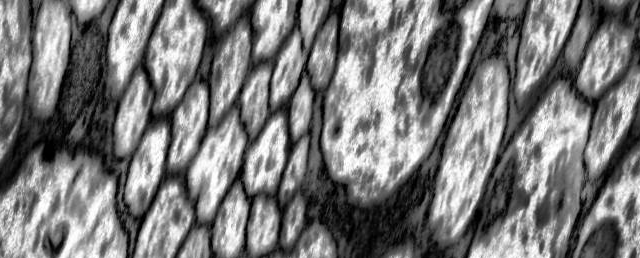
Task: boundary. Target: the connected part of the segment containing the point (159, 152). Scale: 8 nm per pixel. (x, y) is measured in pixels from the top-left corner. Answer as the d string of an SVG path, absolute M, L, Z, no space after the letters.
M165 116L165 120L151 120L149 128L145 128L141 142L131 156L127 182L125 182L125 194L123 194L131 216L141 218L147 212L147 208L149 208L149 204L151 204L157 188L159 188L159 182L165 176L165 156L167 156L167 148L169 148L169 140L171 140L169 134L171 134L169 116Z

